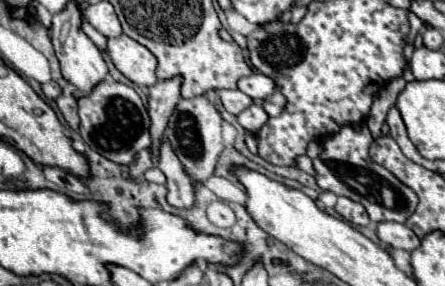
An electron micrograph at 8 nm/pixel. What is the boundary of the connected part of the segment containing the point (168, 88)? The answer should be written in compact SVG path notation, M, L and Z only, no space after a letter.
M177 77L169 81L157 81L153 87L149 87L149 117L151 117L151 153L155 159L159 159L159 149L163 143L163 135L169 123L169 117L179 101L179 87L181 81Z

